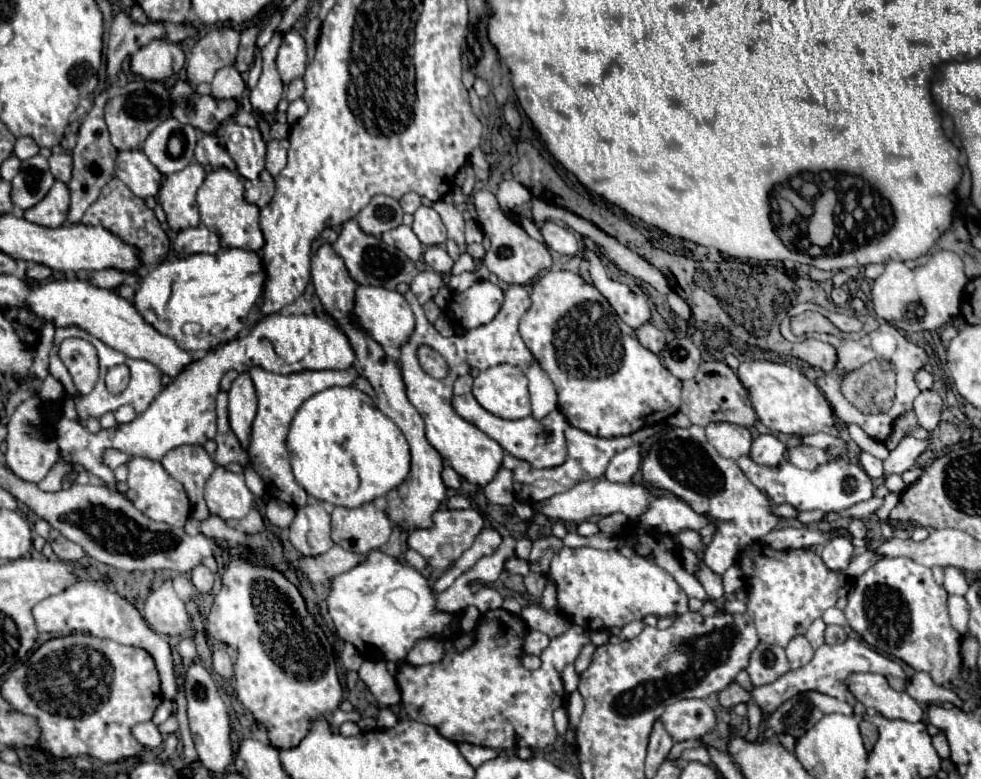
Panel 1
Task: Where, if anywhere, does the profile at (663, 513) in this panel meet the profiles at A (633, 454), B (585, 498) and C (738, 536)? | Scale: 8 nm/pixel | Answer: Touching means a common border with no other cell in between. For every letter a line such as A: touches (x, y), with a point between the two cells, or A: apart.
A: apart
B: touches (644, 508)
C: touches (689, 507)

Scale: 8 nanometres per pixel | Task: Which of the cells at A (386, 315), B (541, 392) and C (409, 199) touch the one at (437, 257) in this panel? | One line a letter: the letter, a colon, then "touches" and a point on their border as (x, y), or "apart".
A: apart
B: apart
C: apart

